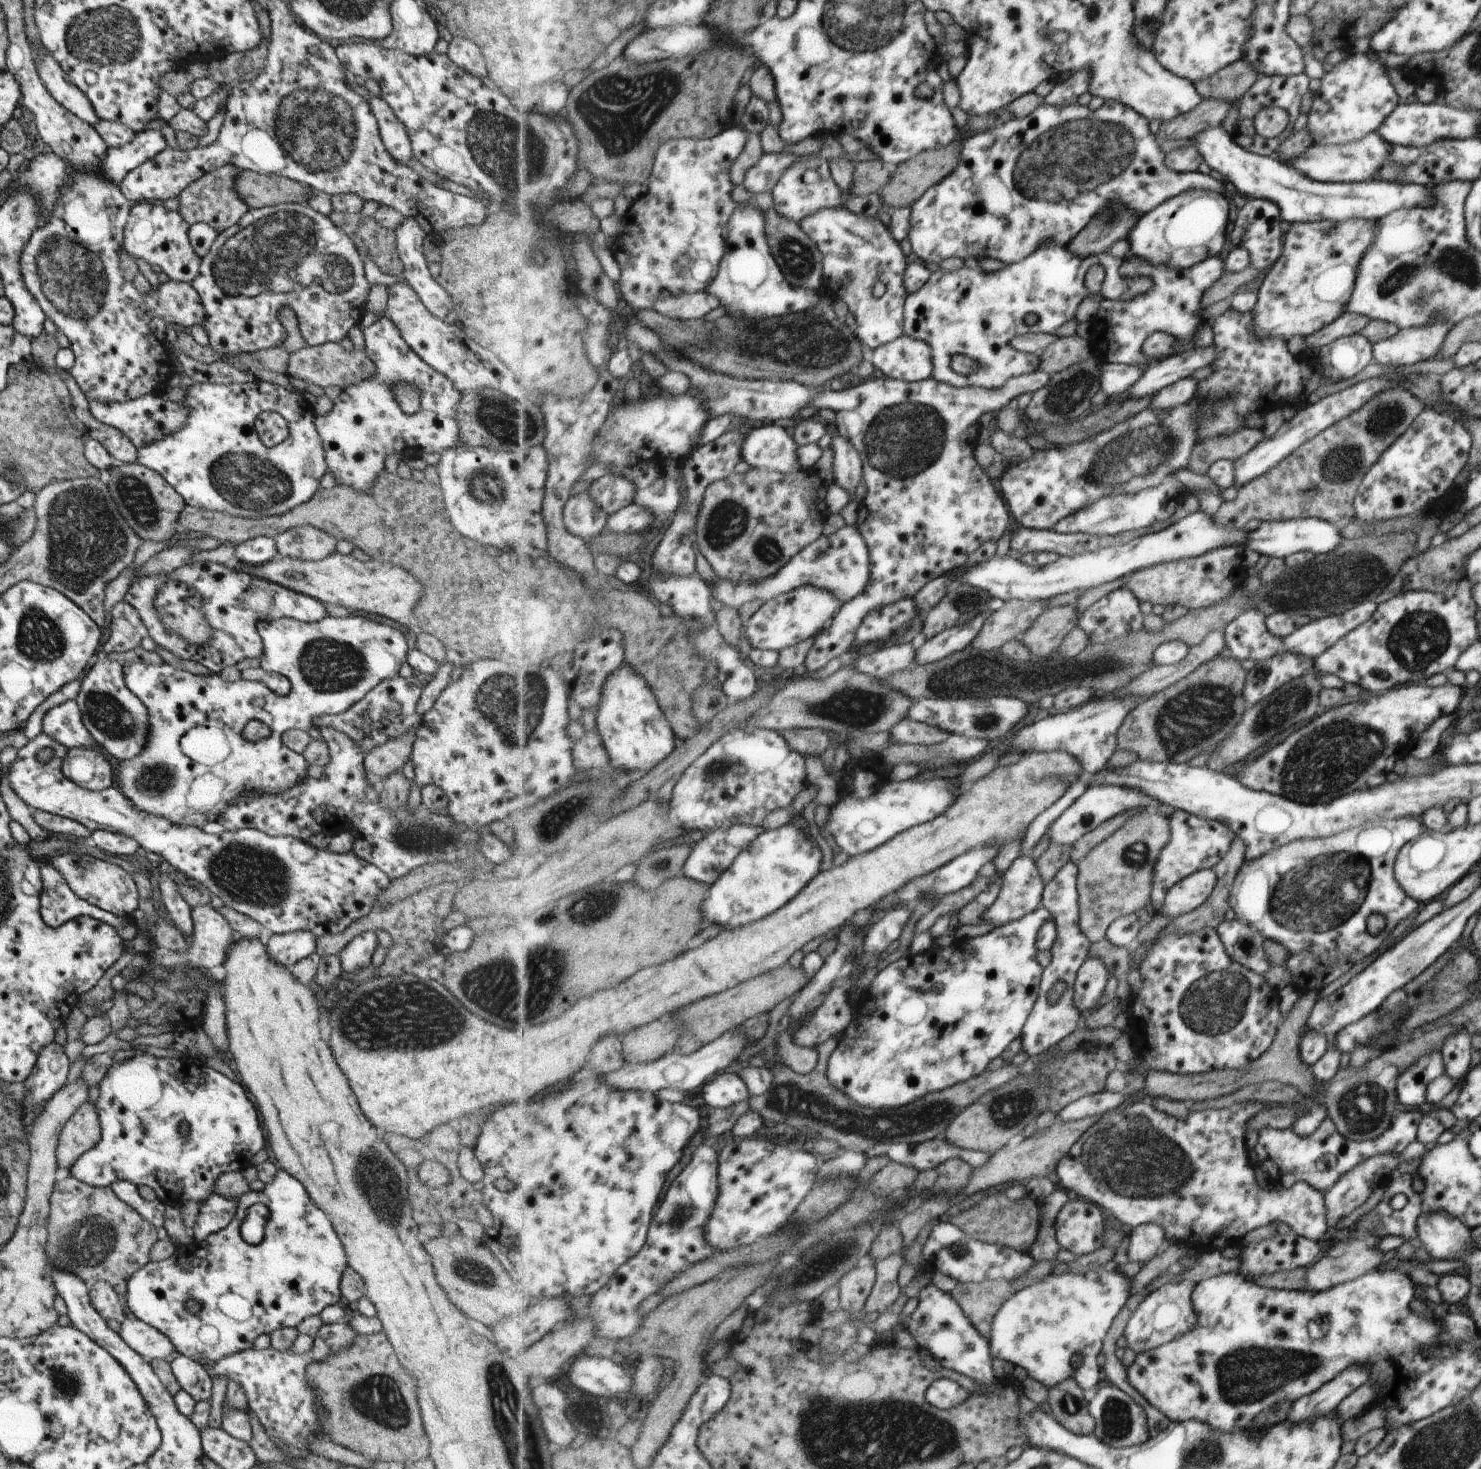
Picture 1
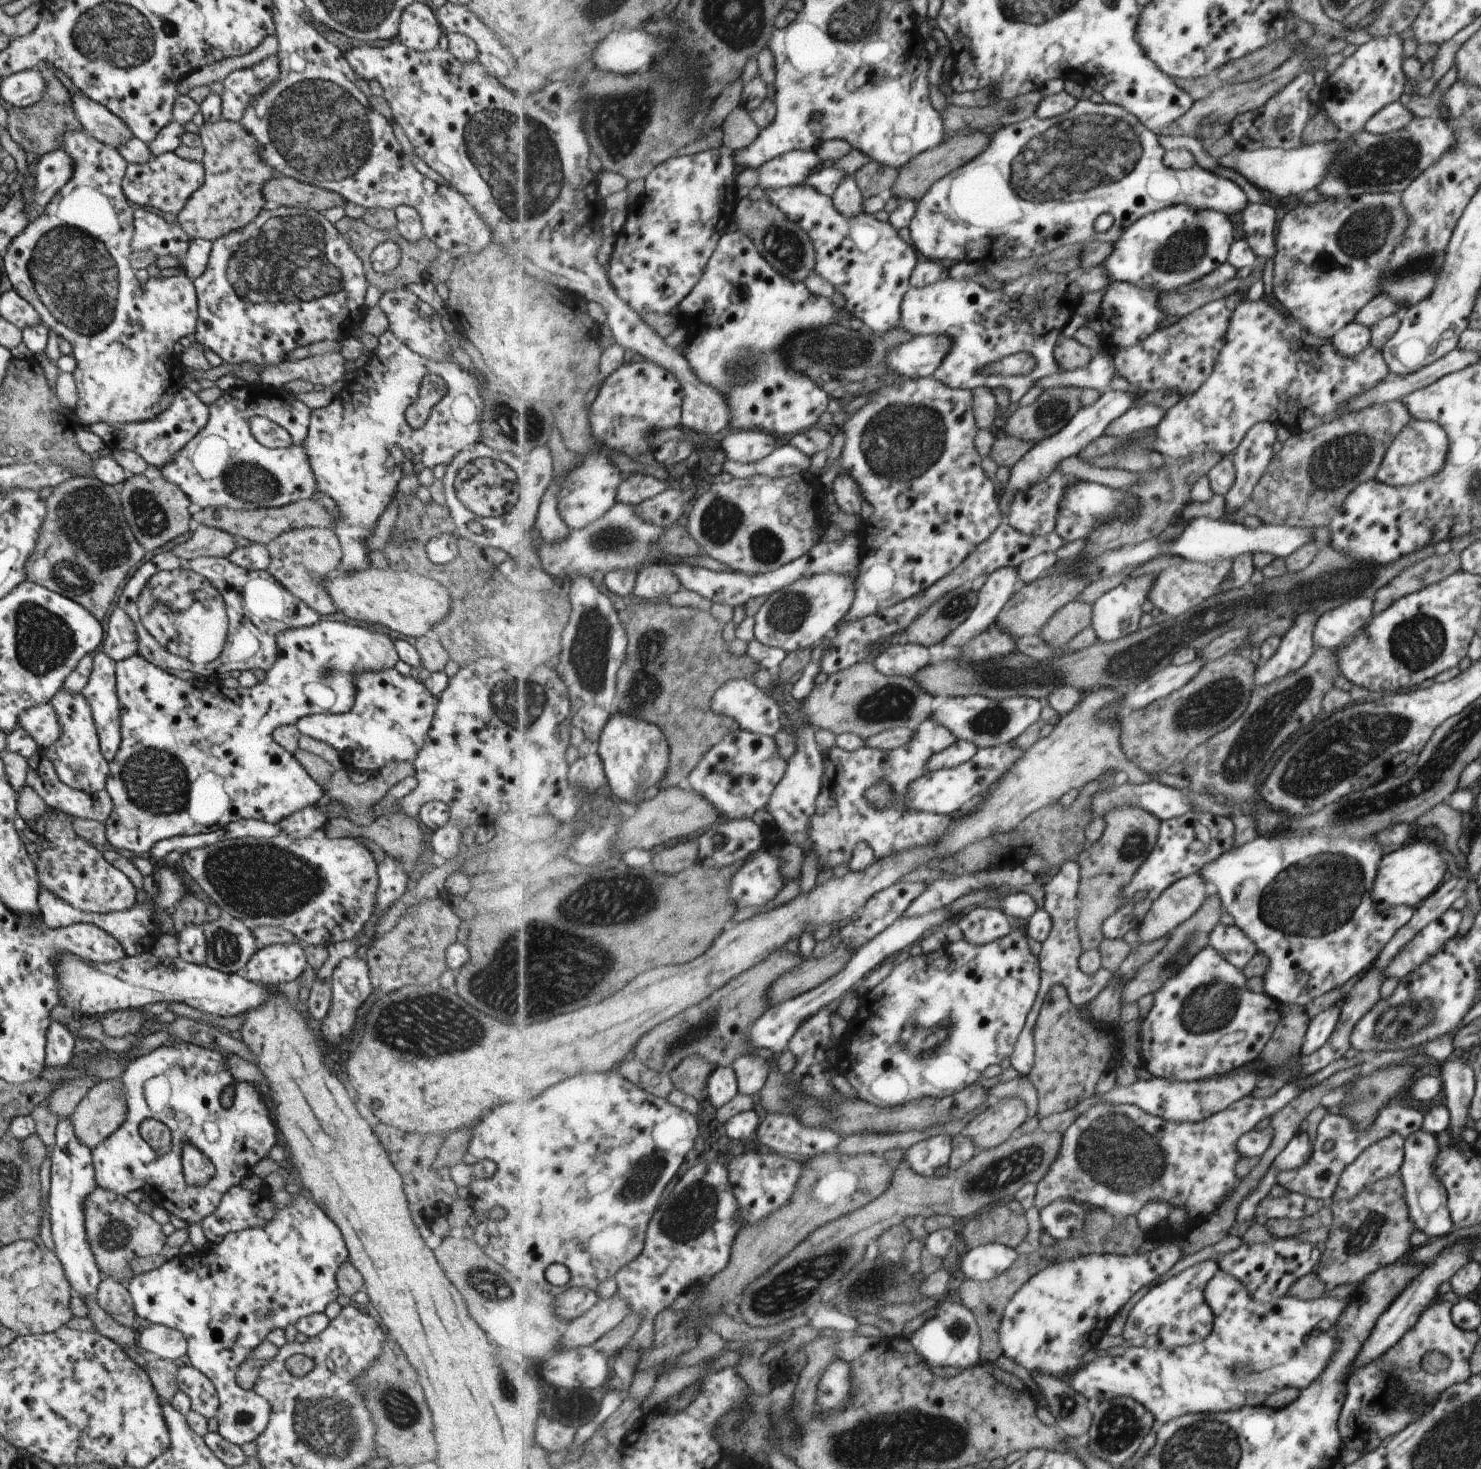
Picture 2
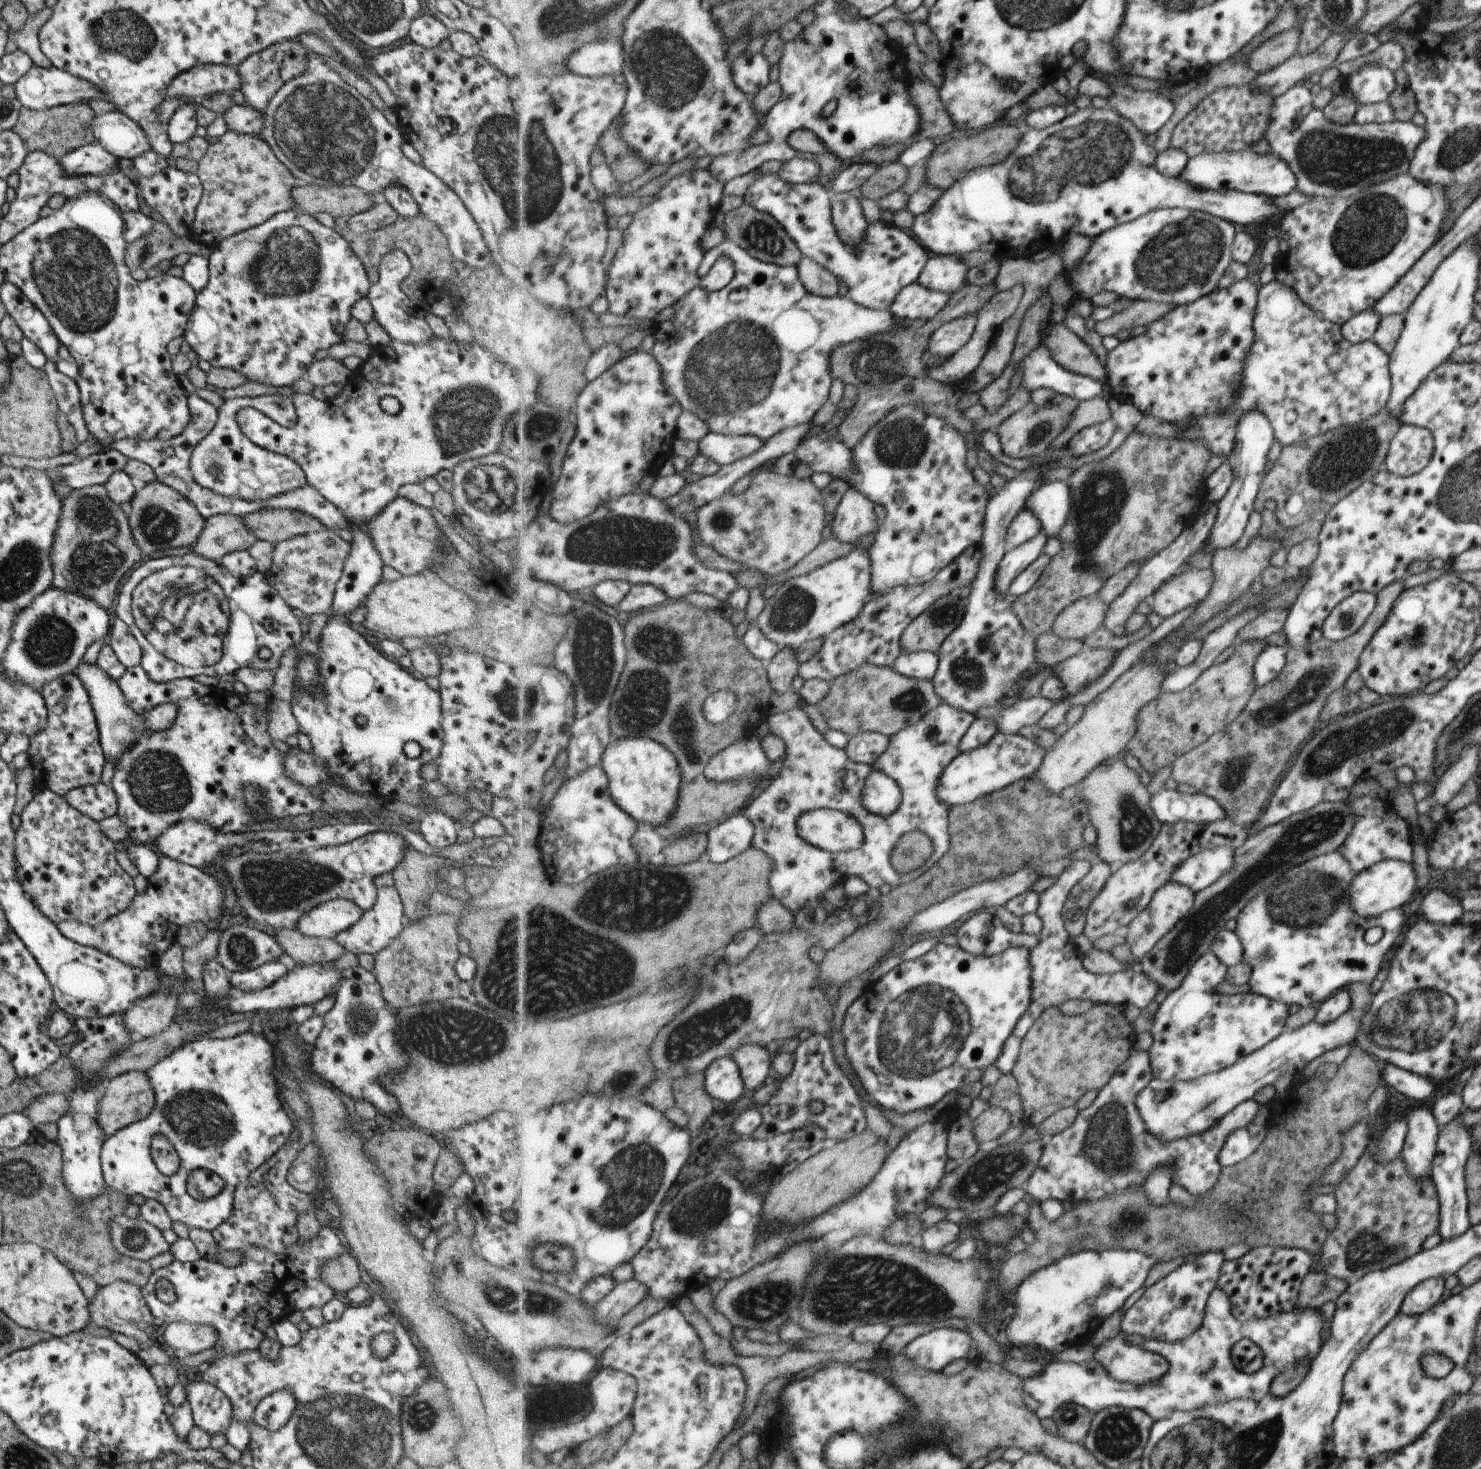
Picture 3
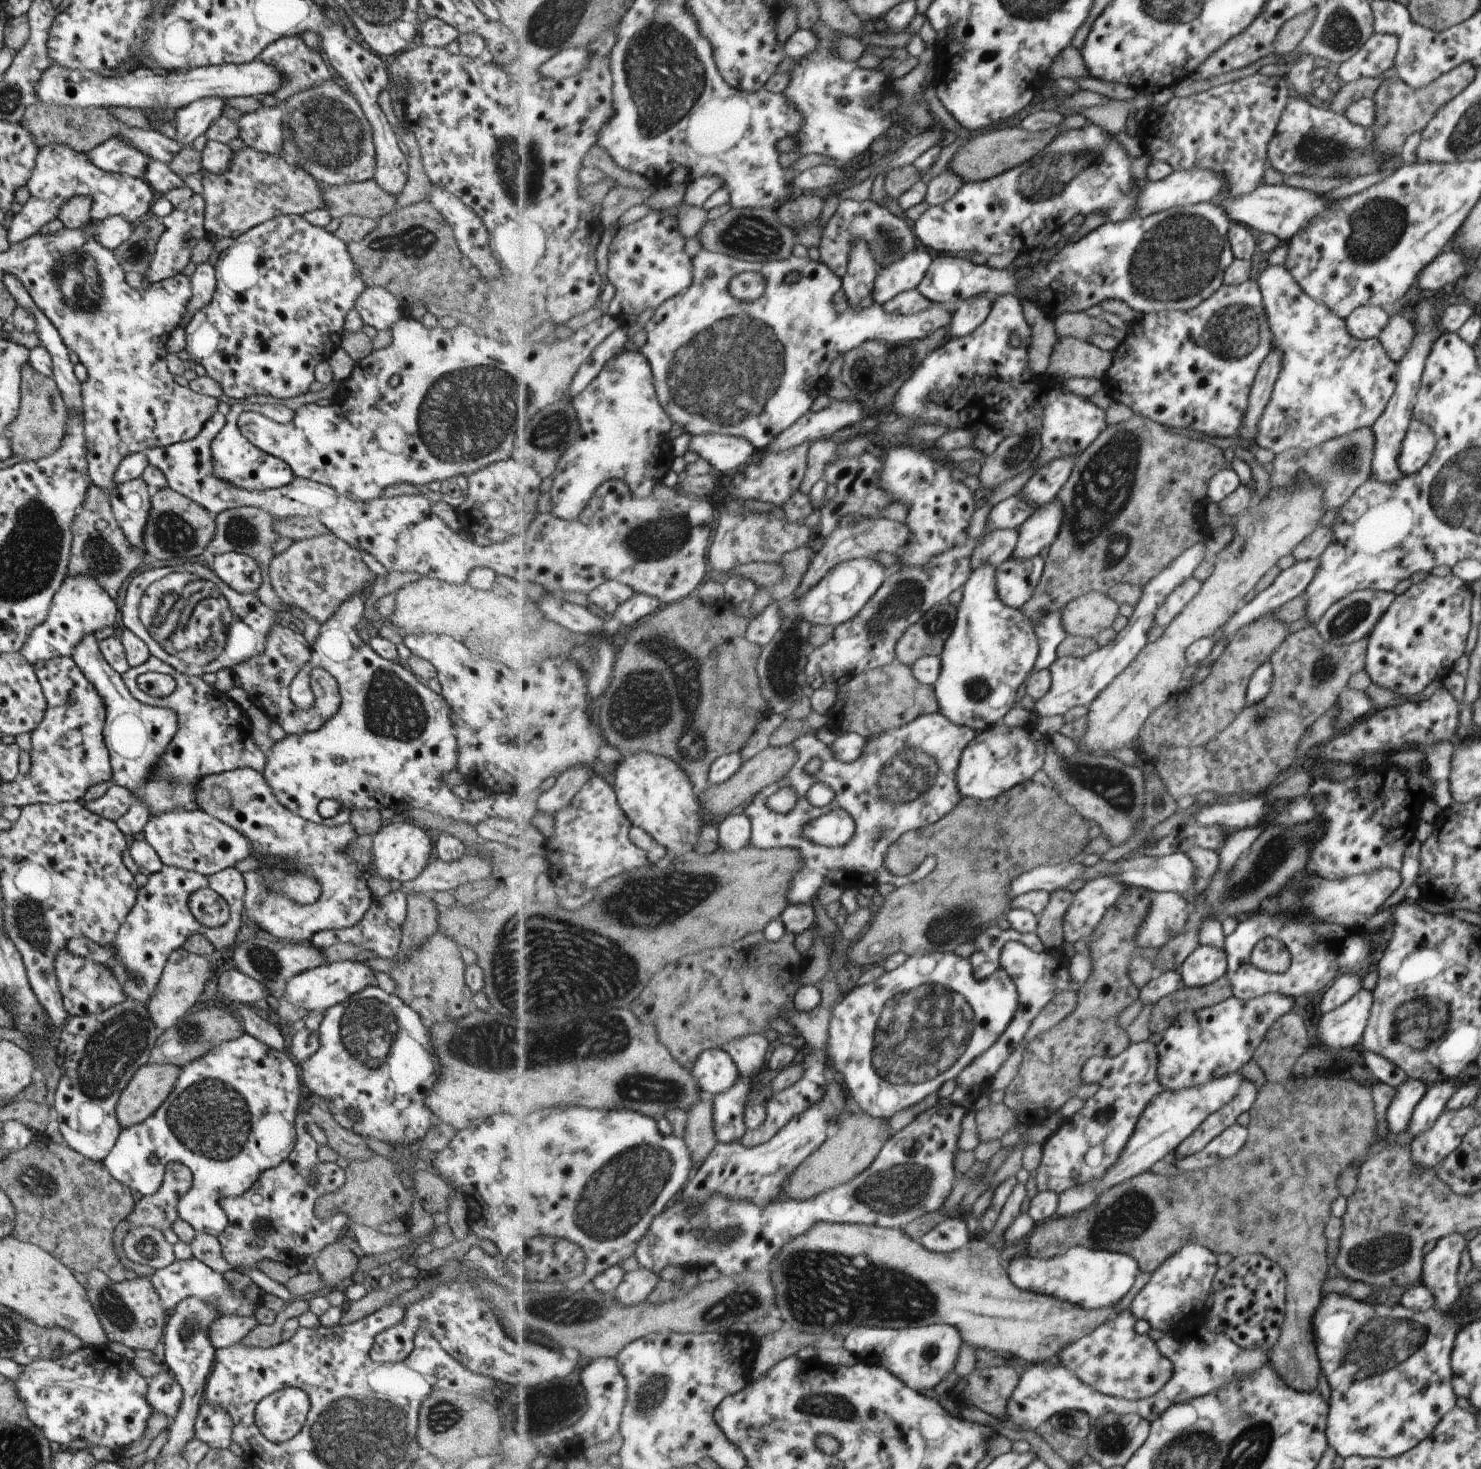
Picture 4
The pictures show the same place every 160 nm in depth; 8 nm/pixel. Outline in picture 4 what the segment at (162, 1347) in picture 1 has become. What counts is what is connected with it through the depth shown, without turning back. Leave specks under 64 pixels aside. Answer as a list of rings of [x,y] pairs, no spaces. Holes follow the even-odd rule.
[[[229,1315],[217,1317],[210,1325],[208,1339],[214,1349],[239,1343],[257,1326],[253,1315],[240,1317]]]

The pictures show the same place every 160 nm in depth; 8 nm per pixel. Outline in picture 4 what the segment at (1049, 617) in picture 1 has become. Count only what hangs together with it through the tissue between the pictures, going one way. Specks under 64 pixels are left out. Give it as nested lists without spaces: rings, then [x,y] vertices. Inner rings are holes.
[[[1089,591],[1089,594],[1073,599],[1062,612],[1066,632],[1076,637],[1097,637],[1113,626],[1119,616],[1119,606],[1108,594]]]

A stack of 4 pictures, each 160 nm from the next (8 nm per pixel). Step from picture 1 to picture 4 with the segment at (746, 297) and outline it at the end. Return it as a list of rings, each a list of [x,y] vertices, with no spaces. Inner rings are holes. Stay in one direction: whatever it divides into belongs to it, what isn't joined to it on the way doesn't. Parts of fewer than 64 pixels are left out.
[[[700,250],[694,259],[694,281],[687,291],[683,291],[680,295],[665,301],[658,307],[654,315],[645,324],[647,334],[646,343],[642,346],[640,352],[643,353],[652,366],[654,374],[654,384],[656,391],[660,397],[660,403],[664,405],[664,409],[668,414],[677,421],[685,430],[693,435],[702,435],[705,433],[719,433],[721,435],[737,435],[749,439],[755,446],[758,453],[762,453],[769,448],[772,440],[775,440],[782,432],[791,428],[801,417],[804,417],[813,406],[813,402],[825,394],[829,390],[831,379],[827,377],[829,374],[829,366],[833,364],[833,360],[843,354],[849,352],[851,348],[857,348],[870,340],[883,340],[883,342],[905,342],[905,340],[926,339],[934,332],[949,327],[952,323],[954,312],[945,310],[939,303],[933,303],[926,311],[914,315],[897,315],[887,312],[882,305],[875,303],[868,309],[859,309],[850,306],[844,313],[837,315],[833,312],[833,296],[839,292],[839,288],[843,287],[843,280],[839,278],[825,263],[820,260],[812,260],[809,256],[800,257],[799,255],[791,255],[789,258],[766,262],[754,263],[735,258],[725,253],[716,253]],[[747,271],[757,271],[763,274],[767,281],[765,294],[755,302],[741,302],[737,300],[730,291],[730,282],[734,276]],[[798,272],[800,279],[796,282],[787,282],[787,274]]]

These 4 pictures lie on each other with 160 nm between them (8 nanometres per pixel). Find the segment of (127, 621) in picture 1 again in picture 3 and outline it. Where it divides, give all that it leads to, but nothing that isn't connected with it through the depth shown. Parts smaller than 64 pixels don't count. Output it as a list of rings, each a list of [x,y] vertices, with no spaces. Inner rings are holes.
[[[119,617],[111,620],[109,627],[109,643],[117,660],[125,667],[140,664],[141,649],[135,637]]]

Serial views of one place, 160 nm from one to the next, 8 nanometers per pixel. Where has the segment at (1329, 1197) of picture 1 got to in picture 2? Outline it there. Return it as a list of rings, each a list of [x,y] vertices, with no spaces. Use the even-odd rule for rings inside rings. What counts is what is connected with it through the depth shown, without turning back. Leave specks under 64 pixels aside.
[[[1391,1133],[1370,1144],[1340,1174],[1330,1200],[1350,1199],[1376,1180],[1397,1174],[1404,1157],[1404,1138]]]

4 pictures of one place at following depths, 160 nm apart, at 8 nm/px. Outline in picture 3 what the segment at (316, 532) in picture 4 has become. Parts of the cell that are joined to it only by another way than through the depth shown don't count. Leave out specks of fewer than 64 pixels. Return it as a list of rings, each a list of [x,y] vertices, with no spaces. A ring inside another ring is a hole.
[[[265,509],[241,518],[257,540],[272,544],[323,528],[317,519],[289,509]]]

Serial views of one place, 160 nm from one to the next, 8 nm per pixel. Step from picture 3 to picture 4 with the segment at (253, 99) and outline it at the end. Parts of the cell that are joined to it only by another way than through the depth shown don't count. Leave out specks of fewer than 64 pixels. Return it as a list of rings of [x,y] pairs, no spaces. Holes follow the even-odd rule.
[[[300,35],[281,37],[269,43],[260,52],[258,60],[275,65],[275,68],[278,68],[278,71],[284,74],[284,84],[273,94],[279,100],[286,100],[303,89],[313,89],[325,81],[331,80],[329,70],[327,70],[327,63],[322,57],[321,51],[318,48],[307,47],[301,41]]]

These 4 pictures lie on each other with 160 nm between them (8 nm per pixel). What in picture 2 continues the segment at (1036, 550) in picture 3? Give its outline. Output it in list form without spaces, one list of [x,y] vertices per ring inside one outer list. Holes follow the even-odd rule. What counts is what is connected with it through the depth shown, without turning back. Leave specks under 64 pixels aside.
[[[1004,566],[987,576],[983,586],[977,592],[979,603],[972,615],[941,643],[960,648],[975,635],[989,628],[991,623],[995,623],[998,620],[998,614],[1021,585],[1018,568]]]

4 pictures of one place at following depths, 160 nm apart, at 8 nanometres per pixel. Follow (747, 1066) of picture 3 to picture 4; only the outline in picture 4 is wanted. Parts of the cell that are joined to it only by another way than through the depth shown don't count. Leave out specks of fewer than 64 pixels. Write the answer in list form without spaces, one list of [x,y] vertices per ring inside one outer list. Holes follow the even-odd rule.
[[[755,1032],[730,1040],[724,1049],[732,1056],[739,1067],[740,1074],[748,1079],[755,1078],[759,1075],[759,1070],[763,1069],[769,1043],[765,1036]]]

